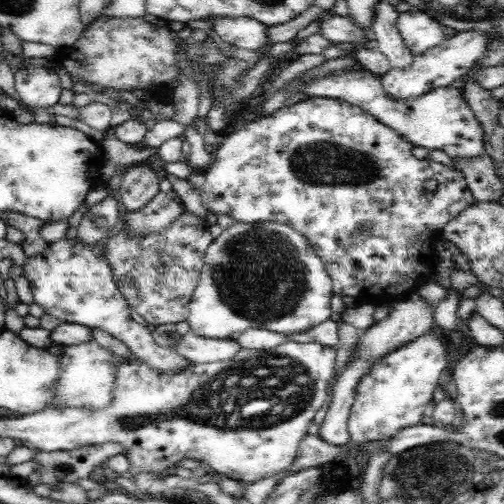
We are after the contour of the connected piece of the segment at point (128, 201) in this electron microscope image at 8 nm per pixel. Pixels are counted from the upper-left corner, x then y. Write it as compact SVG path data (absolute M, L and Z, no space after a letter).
M138 162L129 166L120 180L122 210L138 210L148 204L161 191L160 180L147 163Z

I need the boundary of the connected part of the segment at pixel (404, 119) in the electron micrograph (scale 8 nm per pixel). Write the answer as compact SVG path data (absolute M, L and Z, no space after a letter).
M363 70L361 73L328 76L324 80L310 82L302 92L314 97L342 99L378 119L378 122L389 126L414 146L424 146L428 150L442 150L453 160L478 158L486 153L483 141L483 130L473 117L470 108L461 97L459 89L436 88L432 92L410 98L410 100L390 100L382 92L378 76Z

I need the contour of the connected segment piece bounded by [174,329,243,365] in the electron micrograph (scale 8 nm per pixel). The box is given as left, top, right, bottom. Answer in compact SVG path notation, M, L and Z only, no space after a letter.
M190 329L181 336L180 344L174 351L193 365L202 365L232 360L242 349L238 341L202 338Z

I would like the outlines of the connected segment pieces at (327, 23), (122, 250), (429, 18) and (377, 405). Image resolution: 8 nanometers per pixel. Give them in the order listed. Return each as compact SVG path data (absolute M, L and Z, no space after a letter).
M333 15L327 20L320 21L319 28L320 37L330 44L360 43L370 40L364 35L362 28L357 28L348 16Z
M187 211L173 226L168 233L151 234L150 237L119 233L108 238L105 247L104 261L110 267L118 291L128 308L147 324L176 325L187 320L192 296L204 267L205 252L213 242L208 226L200 226L196 217Z
M411 8L397 14L396 26L403 43L413 55L436 48L447 36L436 18L430 13Z
M431 331L387 352L387 355L377 358L376 362L370 365L370 370L358 380L358 384L353 388L353 399L347 418L347 429L351 441L359 443L392 438L404 428L422 424L427 414L432 415L437 404L434 399L434 390L438 386L440 374L445 370L446 365L445 345L446 338Z

